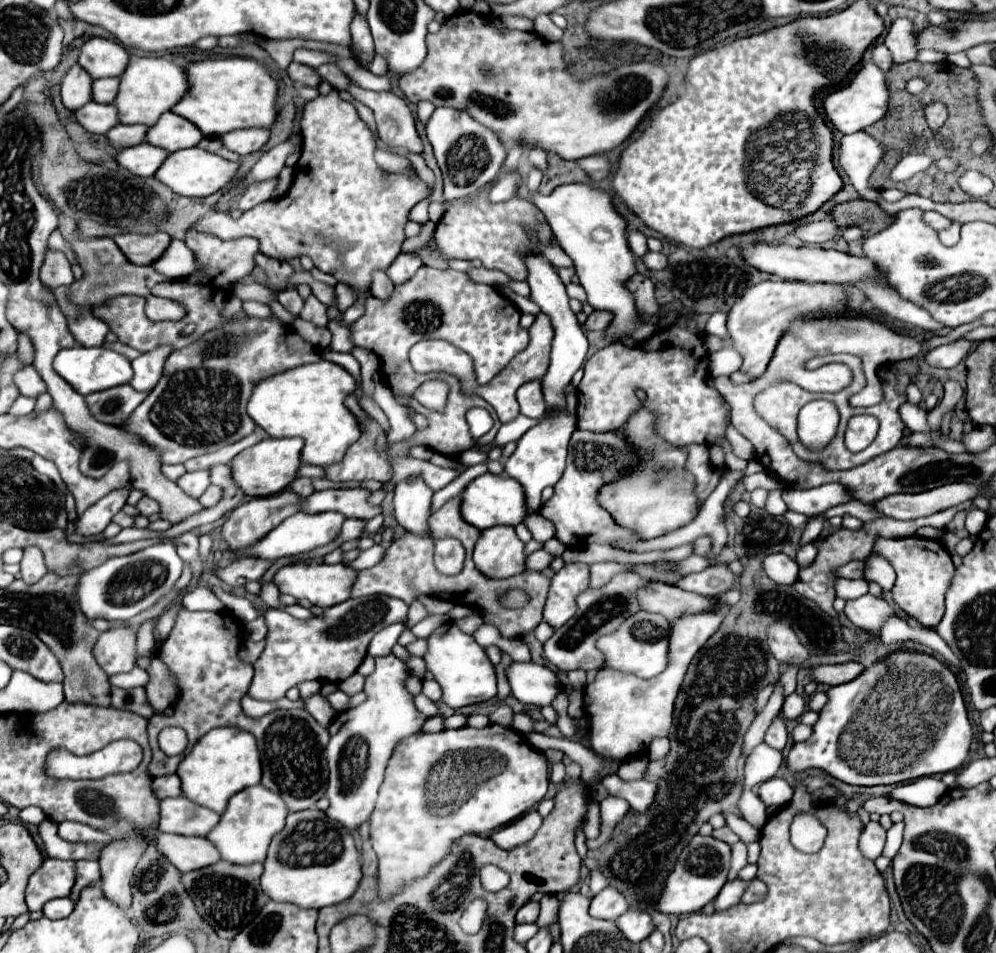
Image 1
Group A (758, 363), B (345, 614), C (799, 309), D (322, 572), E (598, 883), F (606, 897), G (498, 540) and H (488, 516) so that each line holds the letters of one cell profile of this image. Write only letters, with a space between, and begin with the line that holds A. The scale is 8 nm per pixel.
A C
B
D
E
F
G
H

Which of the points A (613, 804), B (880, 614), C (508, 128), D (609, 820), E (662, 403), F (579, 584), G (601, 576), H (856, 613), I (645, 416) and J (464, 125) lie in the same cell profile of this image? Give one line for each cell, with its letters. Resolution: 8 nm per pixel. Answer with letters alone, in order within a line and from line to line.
A D
B H
C
E
F
G
I
J

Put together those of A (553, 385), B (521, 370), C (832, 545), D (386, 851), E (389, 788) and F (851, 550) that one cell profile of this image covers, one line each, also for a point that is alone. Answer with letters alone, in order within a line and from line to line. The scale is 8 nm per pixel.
A
B
C F
D E

